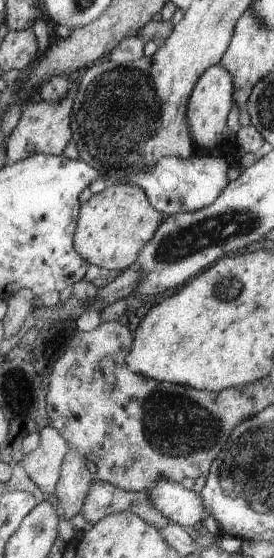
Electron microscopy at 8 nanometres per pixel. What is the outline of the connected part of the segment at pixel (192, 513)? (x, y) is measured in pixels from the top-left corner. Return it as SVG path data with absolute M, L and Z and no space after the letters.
M162 479L152 491L147 491L152 505L170 522L196 530L209 515L202 497L186 489L180 482Z

